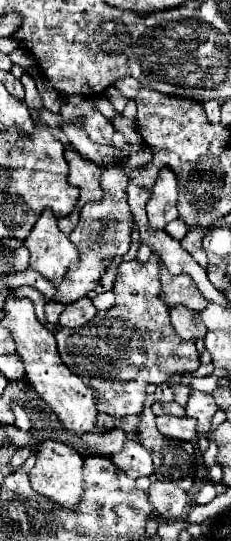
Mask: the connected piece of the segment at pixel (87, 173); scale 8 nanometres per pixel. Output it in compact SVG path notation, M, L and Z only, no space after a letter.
M73 145L67 147L65 153L69 157L69 169L71 169L69 183L81 189L77 205L83 207L89 201L99 201L103 197L103 189L99 187L101 169L93 161L81 157Z

